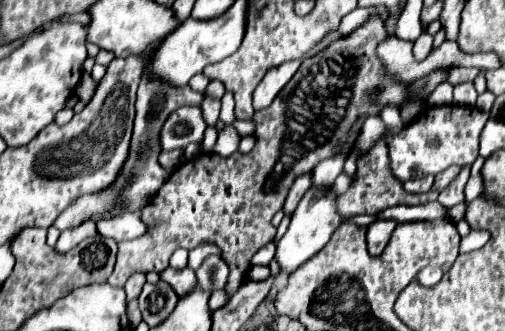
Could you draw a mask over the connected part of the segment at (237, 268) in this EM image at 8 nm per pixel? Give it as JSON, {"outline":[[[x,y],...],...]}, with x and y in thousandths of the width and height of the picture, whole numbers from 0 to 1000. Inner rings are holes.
{"outline":[[[733,48],[713,85],[693,97],[685,115],[661,121],[646,151],[630,157],[626,169],[602,175],[590,218],[550,278],[543,308],[531,326],[511,332],[503,344],[499,363],[507,375],[507,441],[499,447],[499,459],[479,465],[467,456],[446,483],[434,483],[426,462],[408,459],[364,489],[309,580],[305,604],[293,622],[285,622],[281,653],[285,653],[285,671],[293,671],[297,683],[293,707],[261,731],[234,737],[230,810],[214,840],[214,852],[222,864],[246,870],[250,846],[265,822],[285,822],[285,828],[301,816],[321,822],[333,810],[333,785],[349,749],[380,755],[396,731],[412,725],[436,743],[444,767],[444,792],[455,810],[455,834],[444,876],[451,894],[459,894],[487,852],[487,822],[495,810],[495,779],[503,773],[503,761],[511,761],[511,749],[519,749],[527,731],[543,725],[547,689],[535,677],[535,665],[558,628],[558,610],[566,604],[582,544],[598,526],[618,520],[630,489],[673,465],[677,435],[685,429],[685,399],[701,381],[701,369],[709,369],[709,356],[752,350],[752,338],[768,314],[792,320],[796,302],[808,290],[812,260],[800,248],[788,248],[776,224],[768,224],[749,175],[749,133],[768,109],[772,103],[760,79],[760,60],[752,48]],[[741,266],[756,266],[756,284],[752,284],[756,302],[749,308],[733,308],[733,272]]]}

